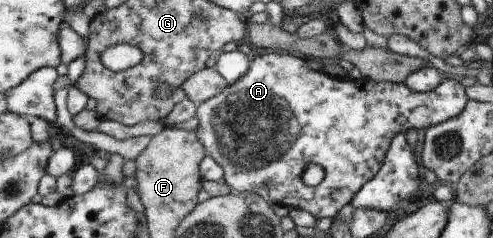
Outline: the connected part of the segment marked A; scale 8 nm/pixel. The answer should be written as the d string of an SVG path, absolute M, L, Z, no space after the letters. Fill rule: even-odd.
M277 51L253 59L249 71L239 81L197 107L195 118L200 122L197 133L201 141L209 155L224 167L224 179L233 191L260 193L272 205L305 210L315 219L332 219L382 169L397 137L409 129L426 130L457 117L469 101L463 85L454 79L444 79L430 92L416 92L405 82L373 82L357 75L336 78L313 69L306 58ZM313 162L323 167L325 176L321 183L310 187L303 183L301 175ZM267 181L274 183L273 189L265 187Z

